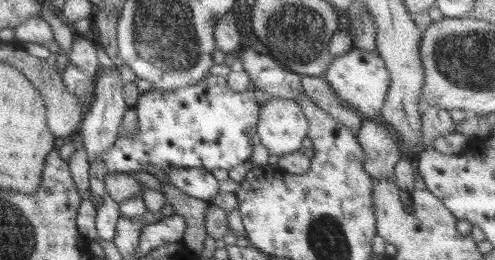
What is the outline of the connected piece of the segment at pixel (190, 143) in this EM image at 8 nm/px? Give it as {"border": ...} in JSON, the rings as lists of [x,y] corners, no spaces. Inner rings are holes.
{"border":[[[209,73],[197,85],[182,87],[175,91],[149,90],[138,95],[138,104],[133,108],[138,113],[138,129],[119,135],[114,144],[100,156],[94,157],[89,166],[89,190],[100,196],[101,204],[96,209],[96,231],[103,241],[114,241],[114,235],[119,219],[119,202],[113,201],[105,189],[104,177],[111,172],[145,171],[145,165],[157,165],[161,169],[170,167],[197,168],[212,173],[213,169],[233,169],[236,165],[248,161],[253,153],[253,141],[248,136],[248,129],[259,121],[259,108],[254,92],[245,90],[243,93],[233,91],[227,85],[226,76]]]}

